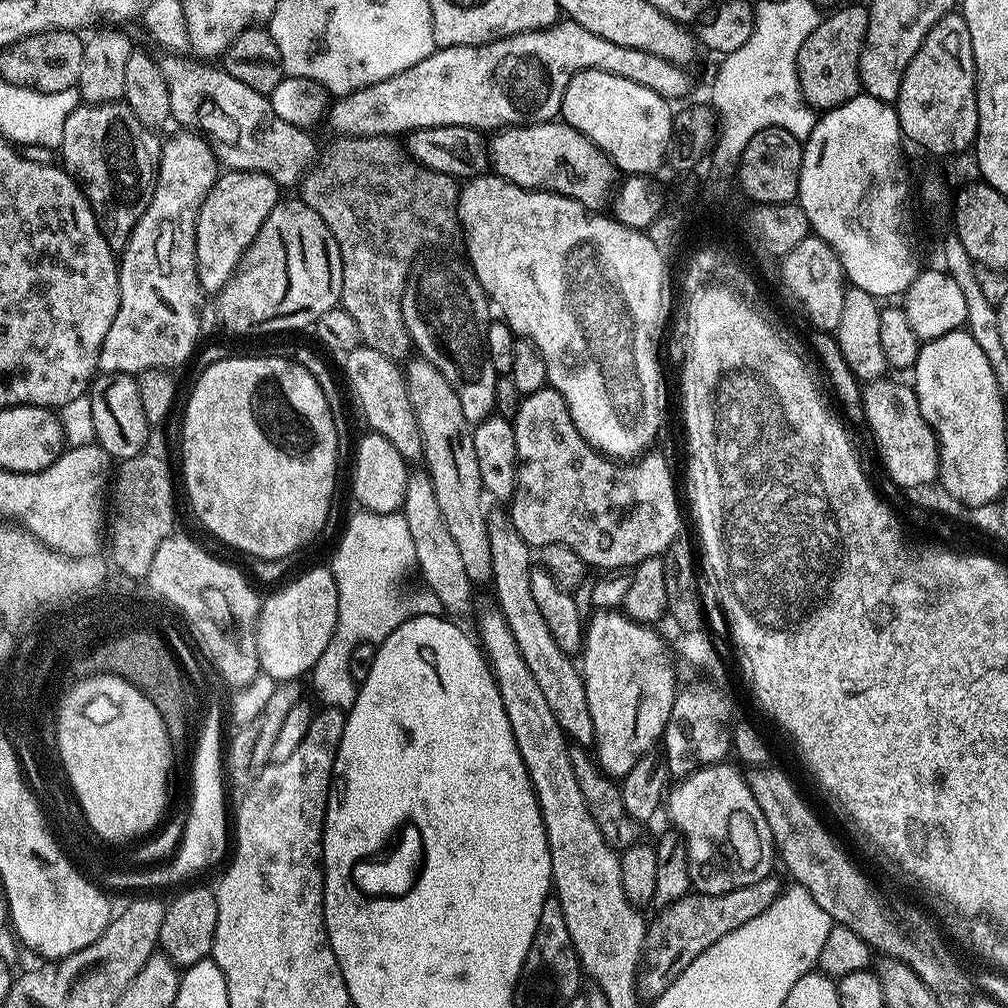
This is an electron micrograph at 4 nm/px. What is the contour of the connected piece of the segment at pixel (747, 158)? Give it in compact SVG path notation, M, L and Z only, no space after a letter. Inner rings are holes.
M767 128L754 138L746 146L746 150L740 155L738 171L738 188L745 192L750 199L761 204L788 204L795 201L800 194L800 167L804 149L802 141L794 134L790 134L781 128Z

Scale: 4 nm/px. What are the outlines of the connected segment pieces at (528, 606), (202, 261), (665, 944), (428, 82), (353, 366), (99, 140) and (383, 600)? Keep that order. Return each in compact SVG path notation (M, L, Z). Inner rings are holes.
M507 511L488 512L488 533L490 534L490 554L494 561L492 567L491 589L496 590L498 610L506 618L506 626L510 626L510 634L514 634L514 642L518 642L518 650L522 654L522 662L526 662L530 674L534 674L534 682L542 689L546 702L550 706L550 714L558 722L569 741L580 746L588 746L595 741L594 718L590 718L590 702L586 698L586 686L579 667L572 665L573 657L563 652L554 642L554 634L550 634L550 626L546 626L546 618L542 618L542 610L538 610L538 602L534 602L534 594L530 591L530 578L534 571L534 552L514 528L514 522Z
M225 171L217 175L214 186L202 202L196 223L196 273L205 293L220 291L240 264L244 252L254 242L262 222L282 199L281 189L261 172Z
M775 875L767 876L750 886L742 886L738 890L730 890L726 894L717 896L689 894L674 901L667 908L659 909L655 913L657 916L647 925L644 934L644 952L640 955L640 964L636 969L636 995L640 1000L644 1002L657 1000L672 985L674 978L678 978L678 974L682 974L682 970L686 970L686 966L690 966L690 962L698 958L698 954L702 954L702 950L714 946L718 938L726 938L730 930L738 930L738 926L746 926L750 918L758 918L758 914L762 914L762 910L766 910L766 906L770 906L770 902L776 900L782 891L782 884L779 884L776 879Z
M565 19L563 22L551 24L548 28L539 28L533 32L519 32L513 36L503 36L500 40L492 40L488 44L455 44L449 48L437 48L431 56L426 57L422 62L418 62L414 66L410 66L410 70L402 70L402 74L398 74L394 78L386 78L382 82L378 82L374 86L364 88L361 92L351 92L349 96L341 96L331 105L330 111L327 113L327 123L332 123L332 128L336 134L340 136L391 136L399 137L399 132L415 133L418 128L441 128L442 126L466 126L467 128L479 128L481 130L499 129L501 126L523 126L526 124L547 124L555 121L560 116L560 107L562 106L562 98L566 86L570 86L570 78L574 78L574 74L584 72L588 68L597 68L603 72L610 74L618 74L622 78L630 78L630 82L638 82L642 86L646 86L650 90L654 90L654 94L663 96L669 102L676 102L679 96L684 96L691 86L692 80L687 76L685 69L681 65L673 64L658 54L650 53L646 49L634 49L630 46L615 45L614 42L607 41L606 38L599 37L598 34L592 34L590 30L586 30L585 26L580 26L572 19Z
M358 347L343 357L344 376L356 395L356 404L371 431L377 432L402 458L419 461L424 455L424 439L408 397L408 381L401 365L373 348Z
M85 104L75 108L66 118L62 142L58 149L63 167L80 185L92 208L106 246L123 253L130 242L134 226L142 218L156 189L156 173L160 171L162 140L153 129L142 126L127 104Z
M356 510L348 520L344 533L340 536L340 545L332 556L330 569L338 590L338 622L336 635L326 646L323 662L313 666L310 679L321 705L329 708L351 708L356 700L358 685L350 678L350 654L354 654L354 646L359 644L379 645L391 632L398 630L407 620L414 616L438 616L444 612L442 602L438 602L438 594L421 586L415 579L408 580L408 575L417 571L414 538L410 536L410 526L406 524L403 511L382 514Z

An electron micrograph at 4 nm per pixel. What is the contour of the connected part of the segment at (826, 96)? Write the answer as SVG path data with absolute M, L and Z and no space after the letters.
M863 3L848 4L833 16L825 15L810 38L798 50L796 73L802 99L813 110L842 106L850 98L861 95L860 55L868 29L868 10Z

